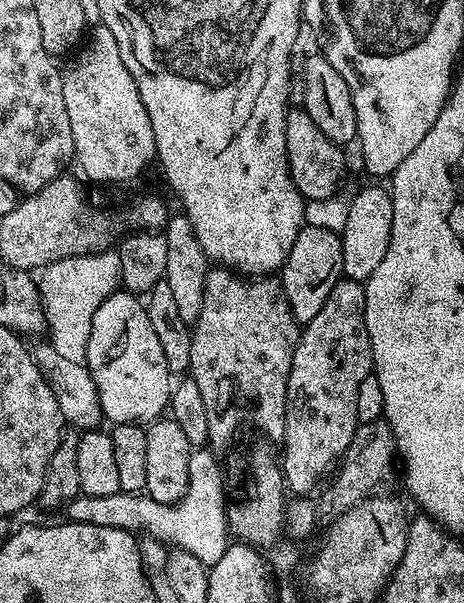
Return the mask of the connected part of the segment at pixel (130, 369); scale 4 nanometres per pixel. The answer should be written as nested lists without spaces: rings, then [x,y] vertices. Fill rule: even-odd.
[[[119,291],[96,307],[84,364],[96,385],[107,422],[132,425],[150,423],[163,416],[170,400],[172,374],[166,365],[164,347],[160,347],[160,339],[152,331],[145,304],[135,294]]]

